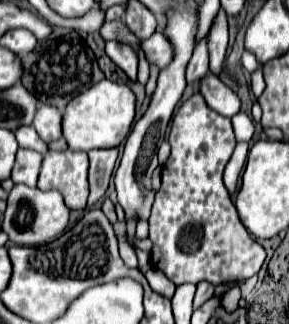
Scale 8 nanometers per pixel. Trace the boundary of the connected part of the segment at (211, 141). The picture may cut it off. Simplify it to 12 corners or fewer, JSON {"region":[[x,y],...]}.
{"region":[[176,110],[150,216],[176,286],[244,280],[266,252],[222,182],[232,122]]}

